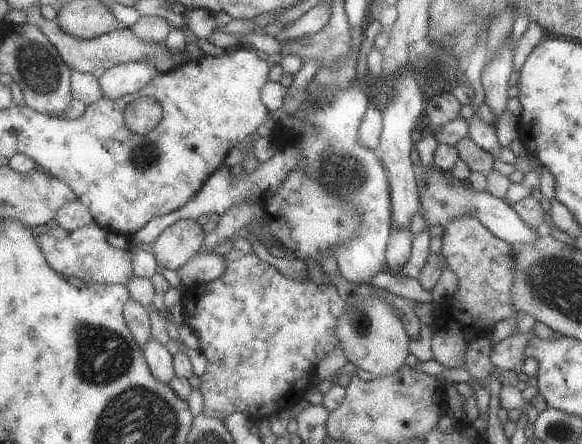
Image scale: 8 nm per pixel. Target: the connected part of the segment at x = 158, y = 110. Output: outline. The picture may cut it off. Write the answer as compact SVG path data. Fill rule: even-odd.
M141 97L124 108L124 123L134 133L151 132L163 118L161 105L153 97Z

